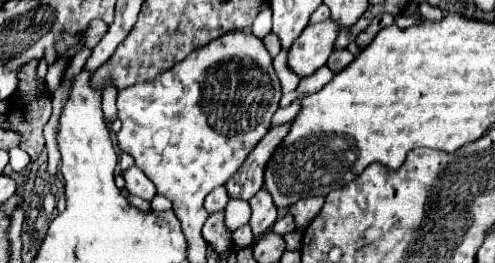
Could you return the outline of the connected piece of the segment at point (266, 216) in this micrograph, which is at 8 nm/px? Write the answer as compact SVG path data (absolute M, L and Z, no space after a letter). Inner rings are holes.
M261 189L257 191L251 199L249 199L249 205L251 205L251 219L249 219L249 227L255 235L255 239L259 239L263 233L267 233L273 223L277 221L277 207L273 207L273 201L269 199L267 191ZM273 207L273 209L271 209ZM273 211L273 213L269 213Z

